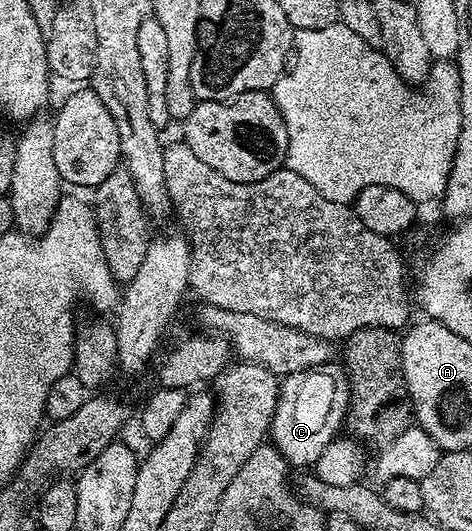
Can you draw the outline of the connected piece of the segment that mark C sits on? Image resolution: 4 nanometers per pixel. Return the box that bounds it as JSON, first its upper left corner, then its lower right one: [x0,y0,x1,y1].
[269,362,351,469]

